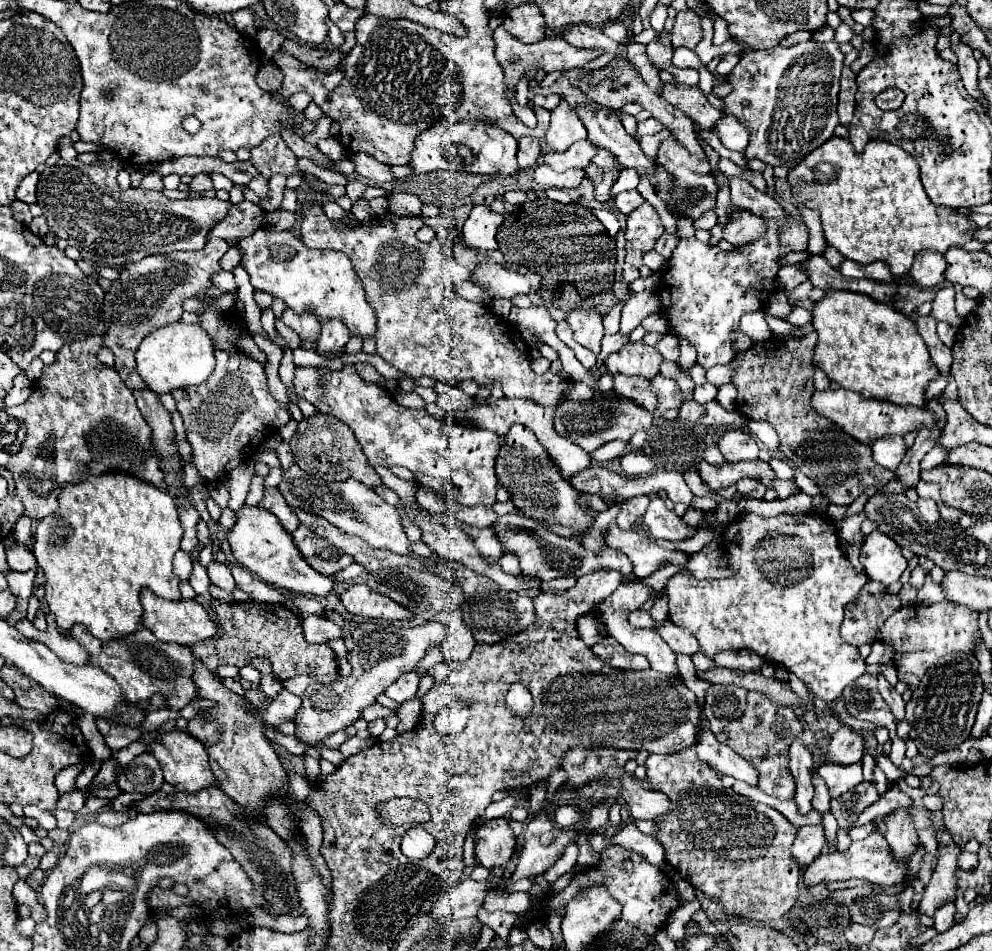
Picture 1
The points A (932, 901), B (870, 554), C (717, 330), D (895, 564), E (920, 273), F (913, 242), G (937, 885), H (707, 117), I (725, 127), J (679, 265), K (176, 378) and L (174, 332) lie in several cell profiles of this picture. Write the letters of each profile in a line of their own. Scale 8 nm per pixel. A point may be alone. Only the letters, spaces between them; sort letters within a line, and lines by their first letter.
A G
B D
C J
E
F
H
I
K L

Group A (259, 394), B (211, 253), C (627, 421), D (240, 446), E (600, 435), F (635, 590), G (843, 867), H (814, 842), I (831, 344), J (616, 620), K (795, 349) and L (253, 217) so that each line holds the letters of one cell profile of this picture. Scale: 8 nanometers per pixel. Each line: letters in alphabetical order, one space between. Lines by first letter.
A D
B
C E
F J
G
H
I
K
L

